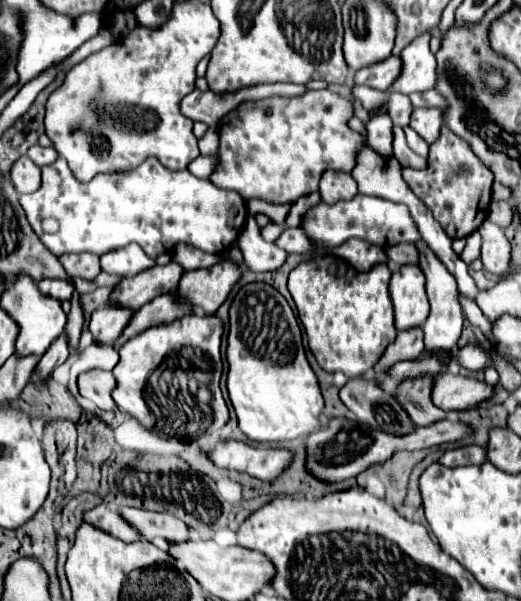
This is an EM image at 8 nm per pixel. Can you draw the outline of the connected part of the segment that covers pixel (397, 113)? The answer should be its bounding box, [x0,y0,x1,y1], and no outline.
[388,92,413,126]

